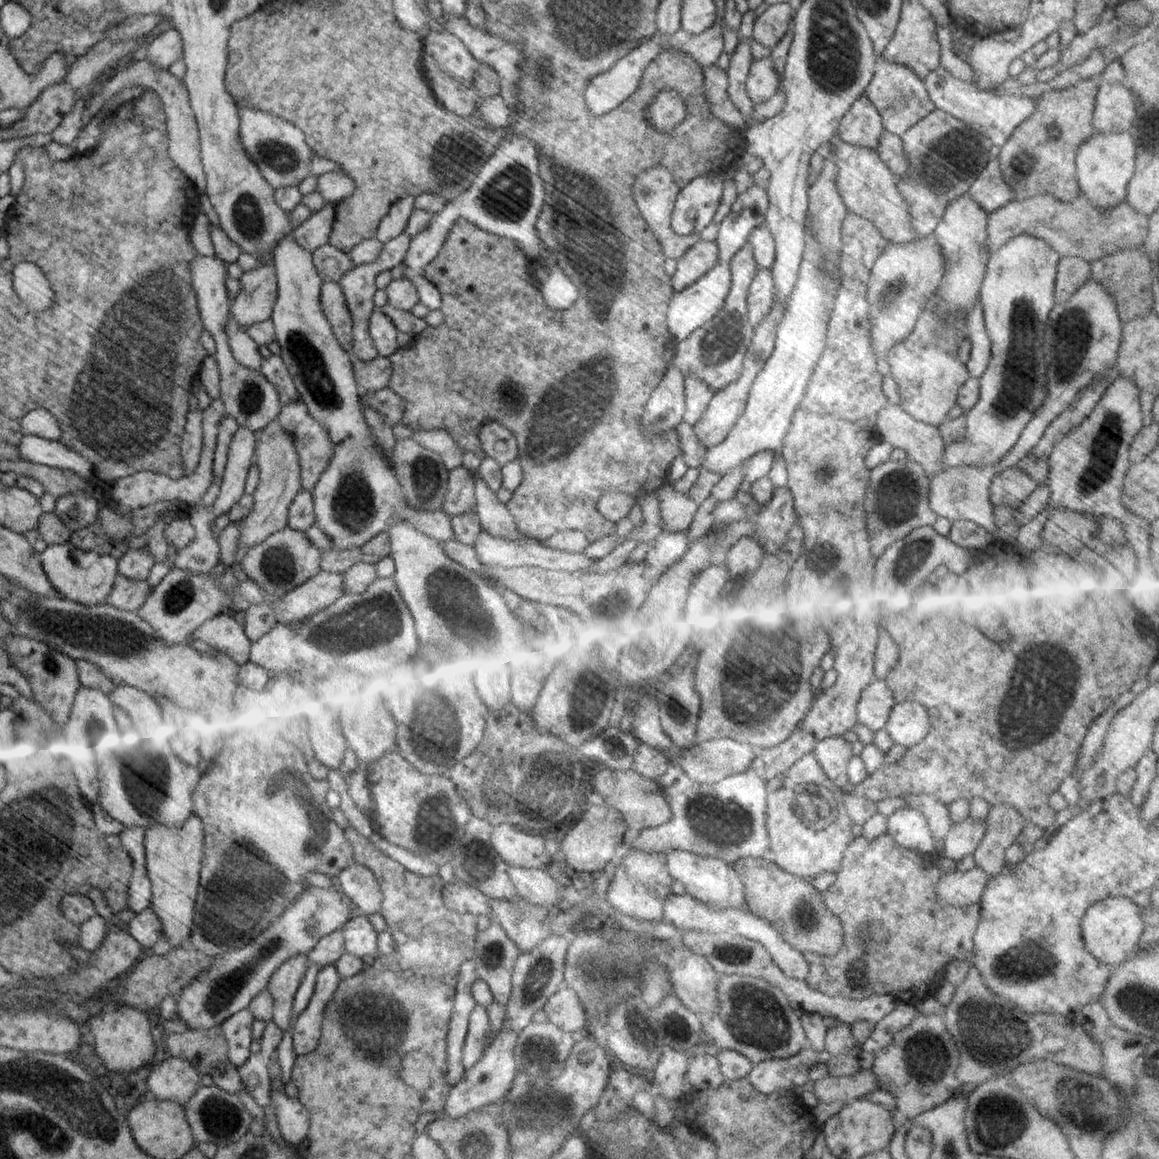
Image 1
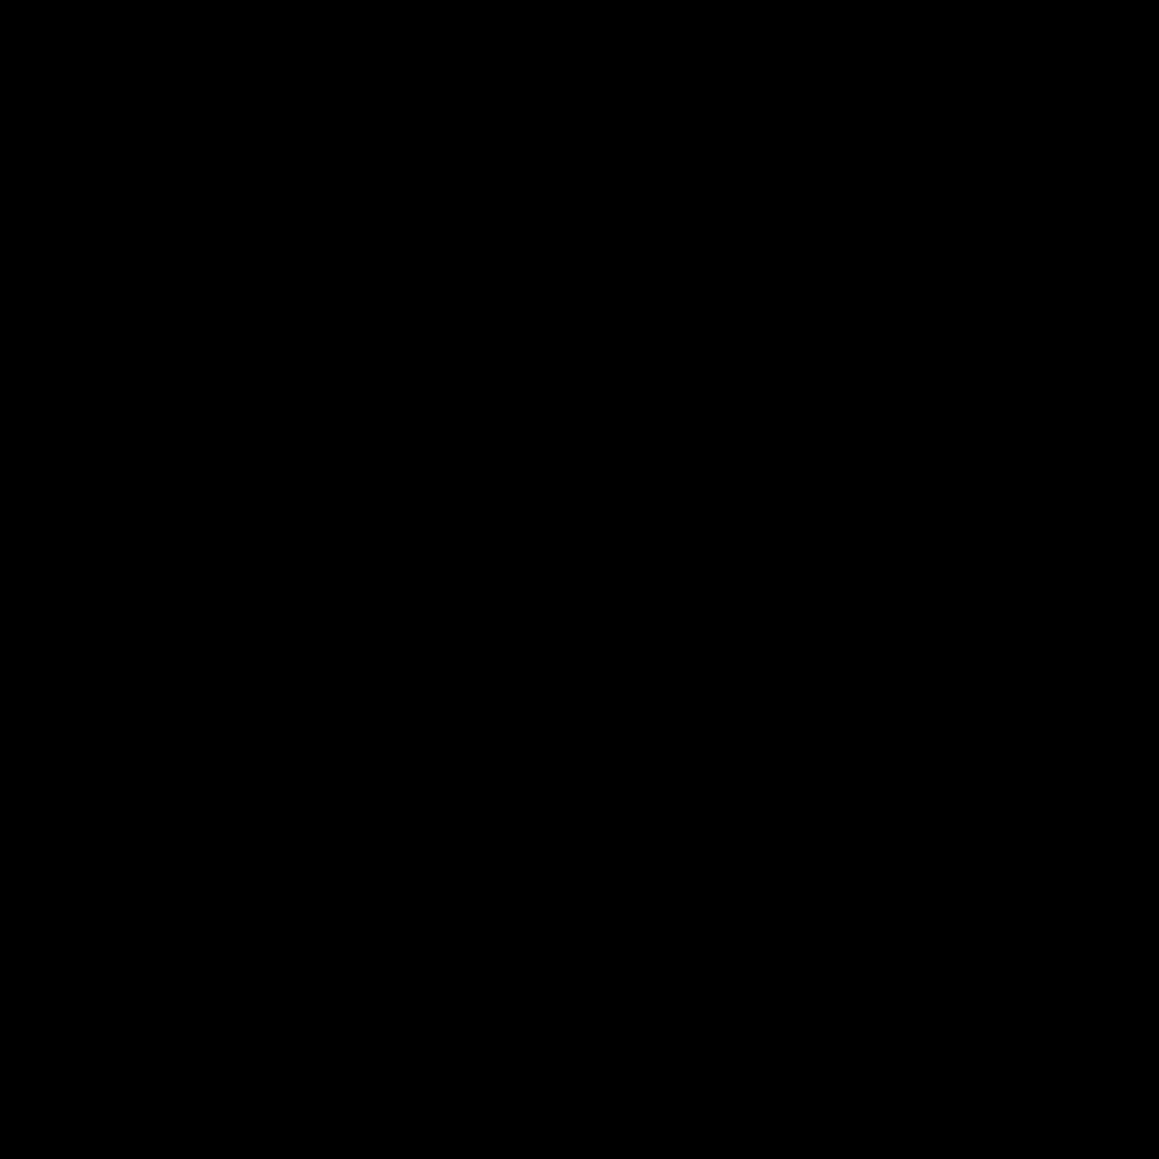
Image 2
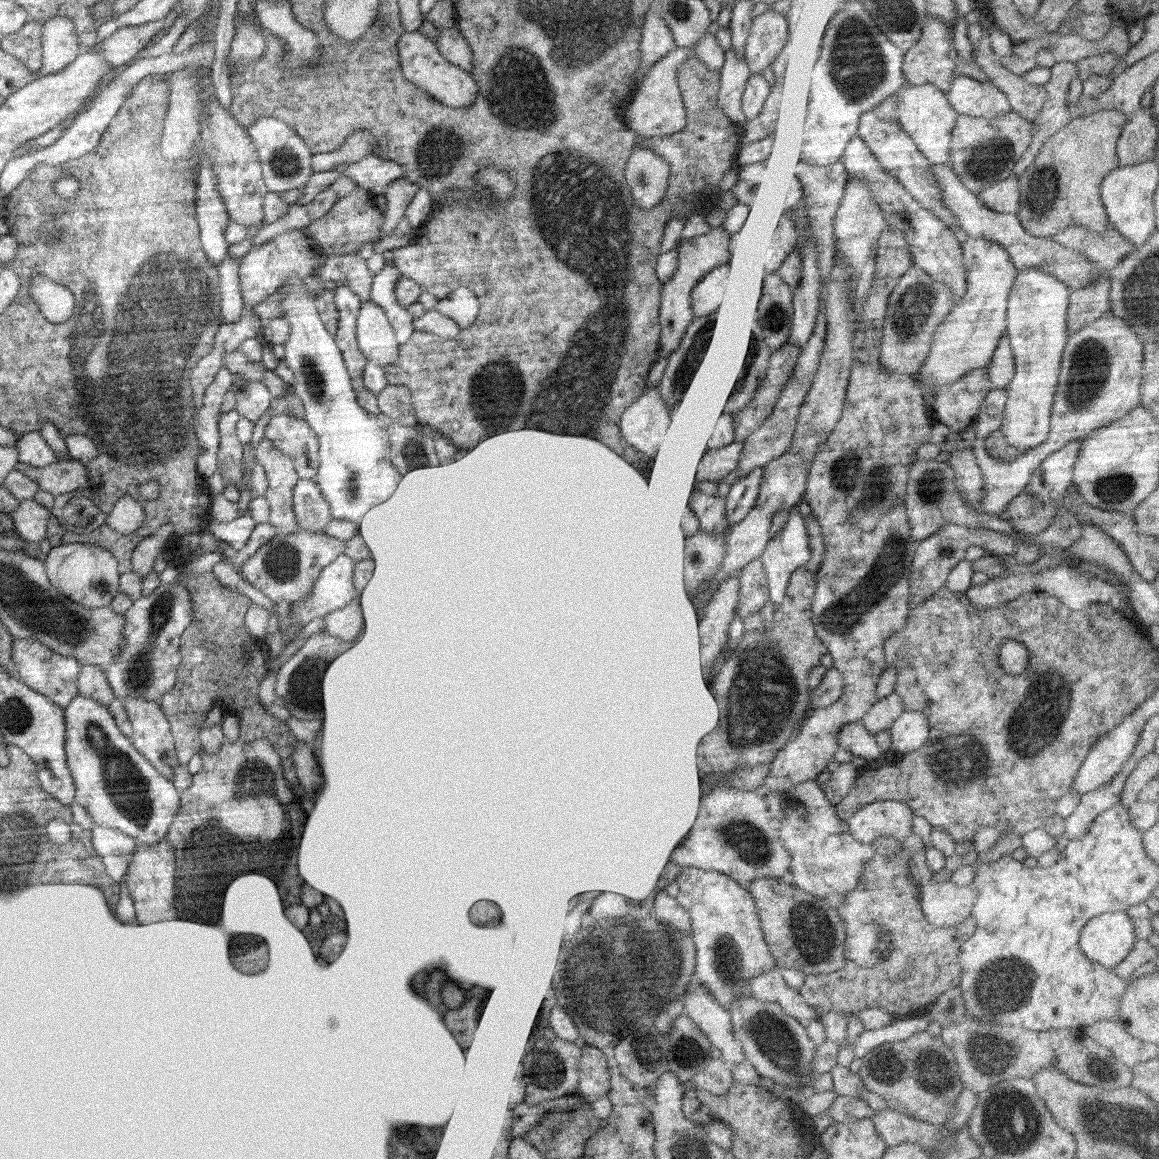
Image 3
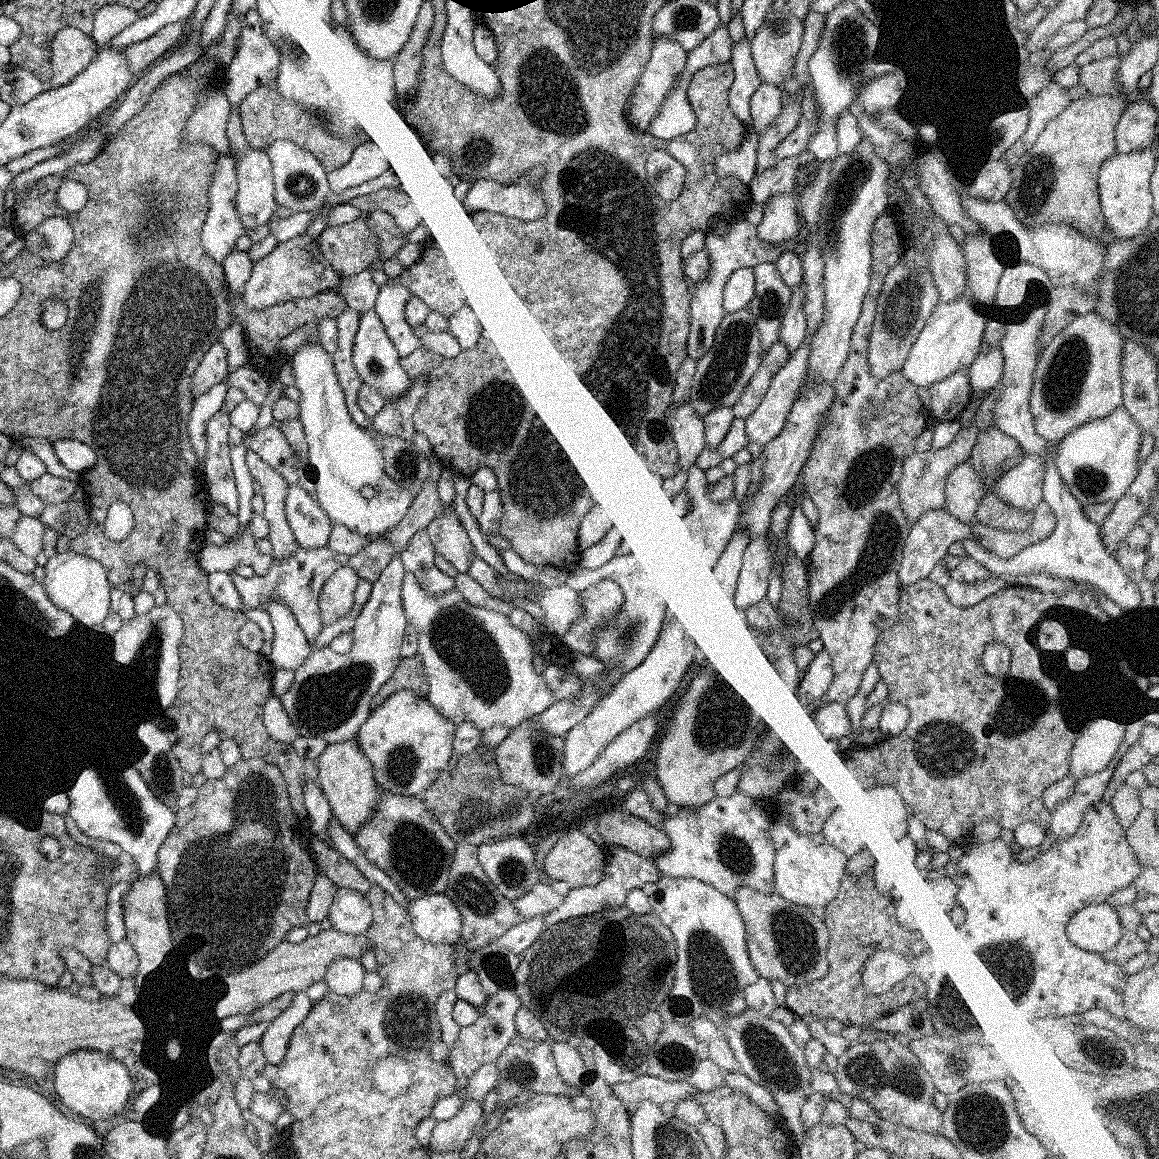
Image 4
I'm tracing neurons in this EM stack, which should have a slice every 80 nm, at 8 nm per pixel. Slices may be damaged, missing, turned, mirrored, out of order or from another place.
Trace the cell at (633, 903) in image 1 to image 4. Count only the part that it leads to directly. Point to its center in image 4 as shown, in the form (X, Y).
(625, 871)

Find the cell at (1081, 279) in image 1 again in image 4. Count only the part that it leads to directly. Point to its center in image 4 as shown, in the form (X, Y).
(1064, 305)

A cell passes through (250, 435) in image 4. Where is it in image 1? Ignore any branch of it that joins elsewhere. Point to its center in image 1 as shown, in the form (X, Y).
(313, 445)

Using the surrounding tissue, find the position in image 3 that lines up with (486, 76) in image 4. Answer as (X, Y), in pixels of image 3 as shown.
(448, 75)

